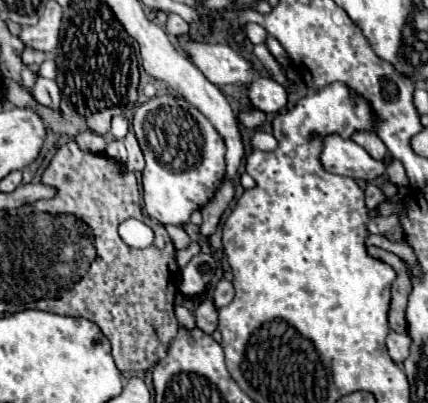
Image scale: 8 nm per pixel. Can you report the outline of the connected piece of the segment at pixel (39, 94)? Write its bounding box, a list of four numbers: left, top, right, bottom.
[28,63,60,109]

